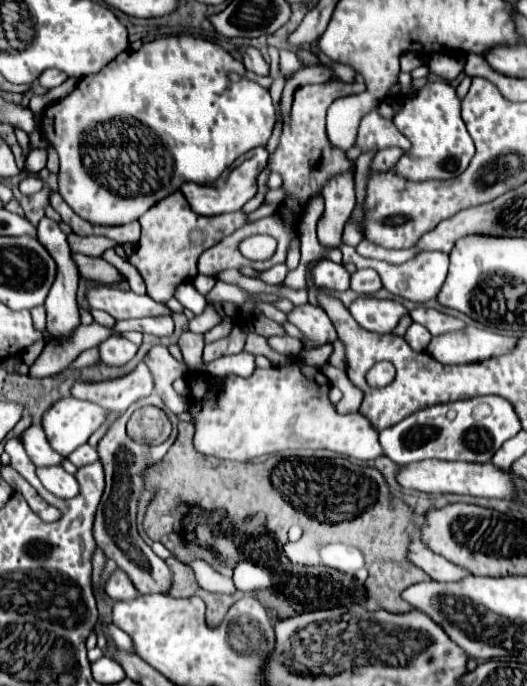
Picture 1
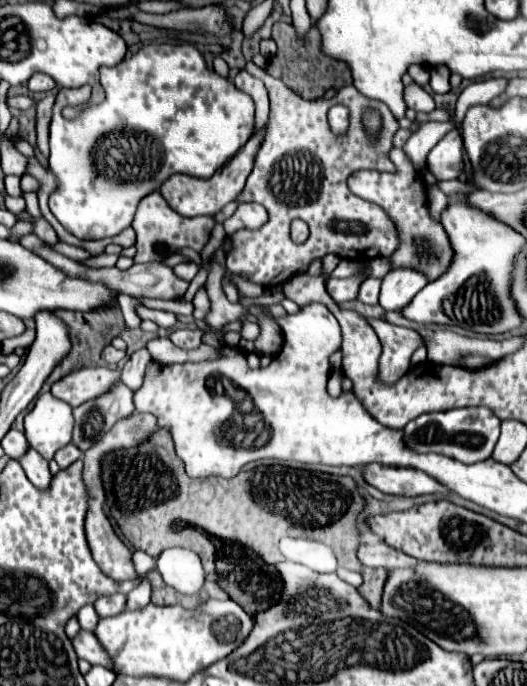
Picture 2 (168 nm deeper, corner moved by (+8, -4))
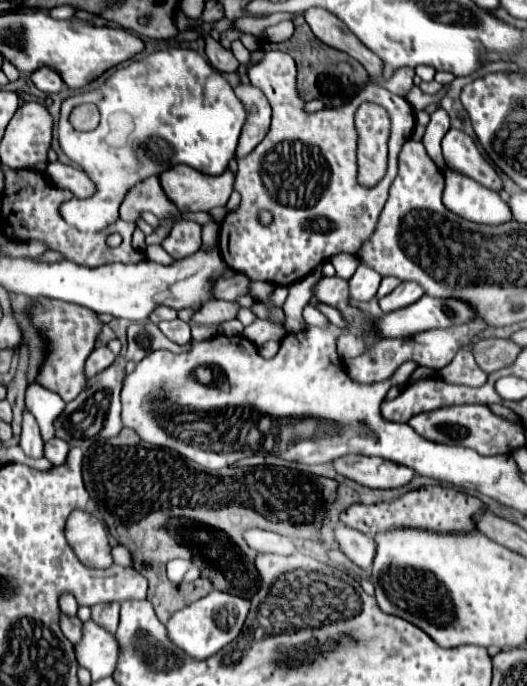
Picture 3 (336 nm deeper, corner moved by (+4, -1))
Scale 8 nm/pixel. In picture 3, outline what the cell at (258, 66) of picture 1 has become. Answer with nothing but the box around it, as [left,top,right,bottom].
[235,83,271,157]

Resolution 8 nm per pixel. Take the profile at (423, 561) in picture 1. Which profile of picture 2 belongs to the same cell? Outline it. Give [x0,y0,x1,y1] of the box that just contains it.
[357,538,419,570]

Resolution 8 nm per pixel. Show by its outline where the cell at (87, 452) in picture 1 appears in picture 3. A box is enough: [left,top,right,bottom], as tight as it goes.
[43,437,69,465]

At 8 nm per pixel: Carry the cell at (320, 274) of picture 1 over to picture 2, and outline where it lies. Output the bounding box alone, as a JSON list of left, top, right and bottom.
[327,276,363,304]

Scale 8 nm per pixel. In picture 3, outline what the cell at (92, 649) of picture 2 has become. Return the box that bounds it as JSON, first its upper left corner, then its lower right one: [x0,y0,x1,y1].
[59,611,81,643]

